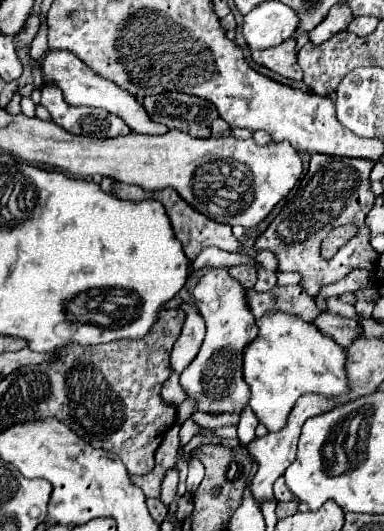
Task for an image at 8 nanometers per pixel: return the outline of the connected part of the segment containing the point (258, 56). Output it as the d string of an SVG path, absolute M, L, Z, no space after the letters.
M289 38L287 42L283 42L281 46L275 46L275 48L255 50L255 52L251 52L251 58L257 64L281 74L283 78L291 78L297 82L303 78L303 70L297 64L297 52L295 52L293 38Z

